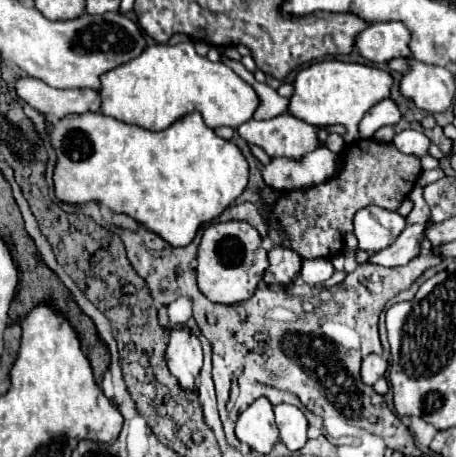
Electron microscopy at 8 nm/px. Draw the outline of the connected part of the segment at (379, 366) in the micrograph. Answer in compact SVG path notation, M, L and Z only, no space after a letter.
M369 354L363 358L363 366L361 366L361 380L369 386L373 386L383 374L387 372L387 360L377 356L377 354Z

